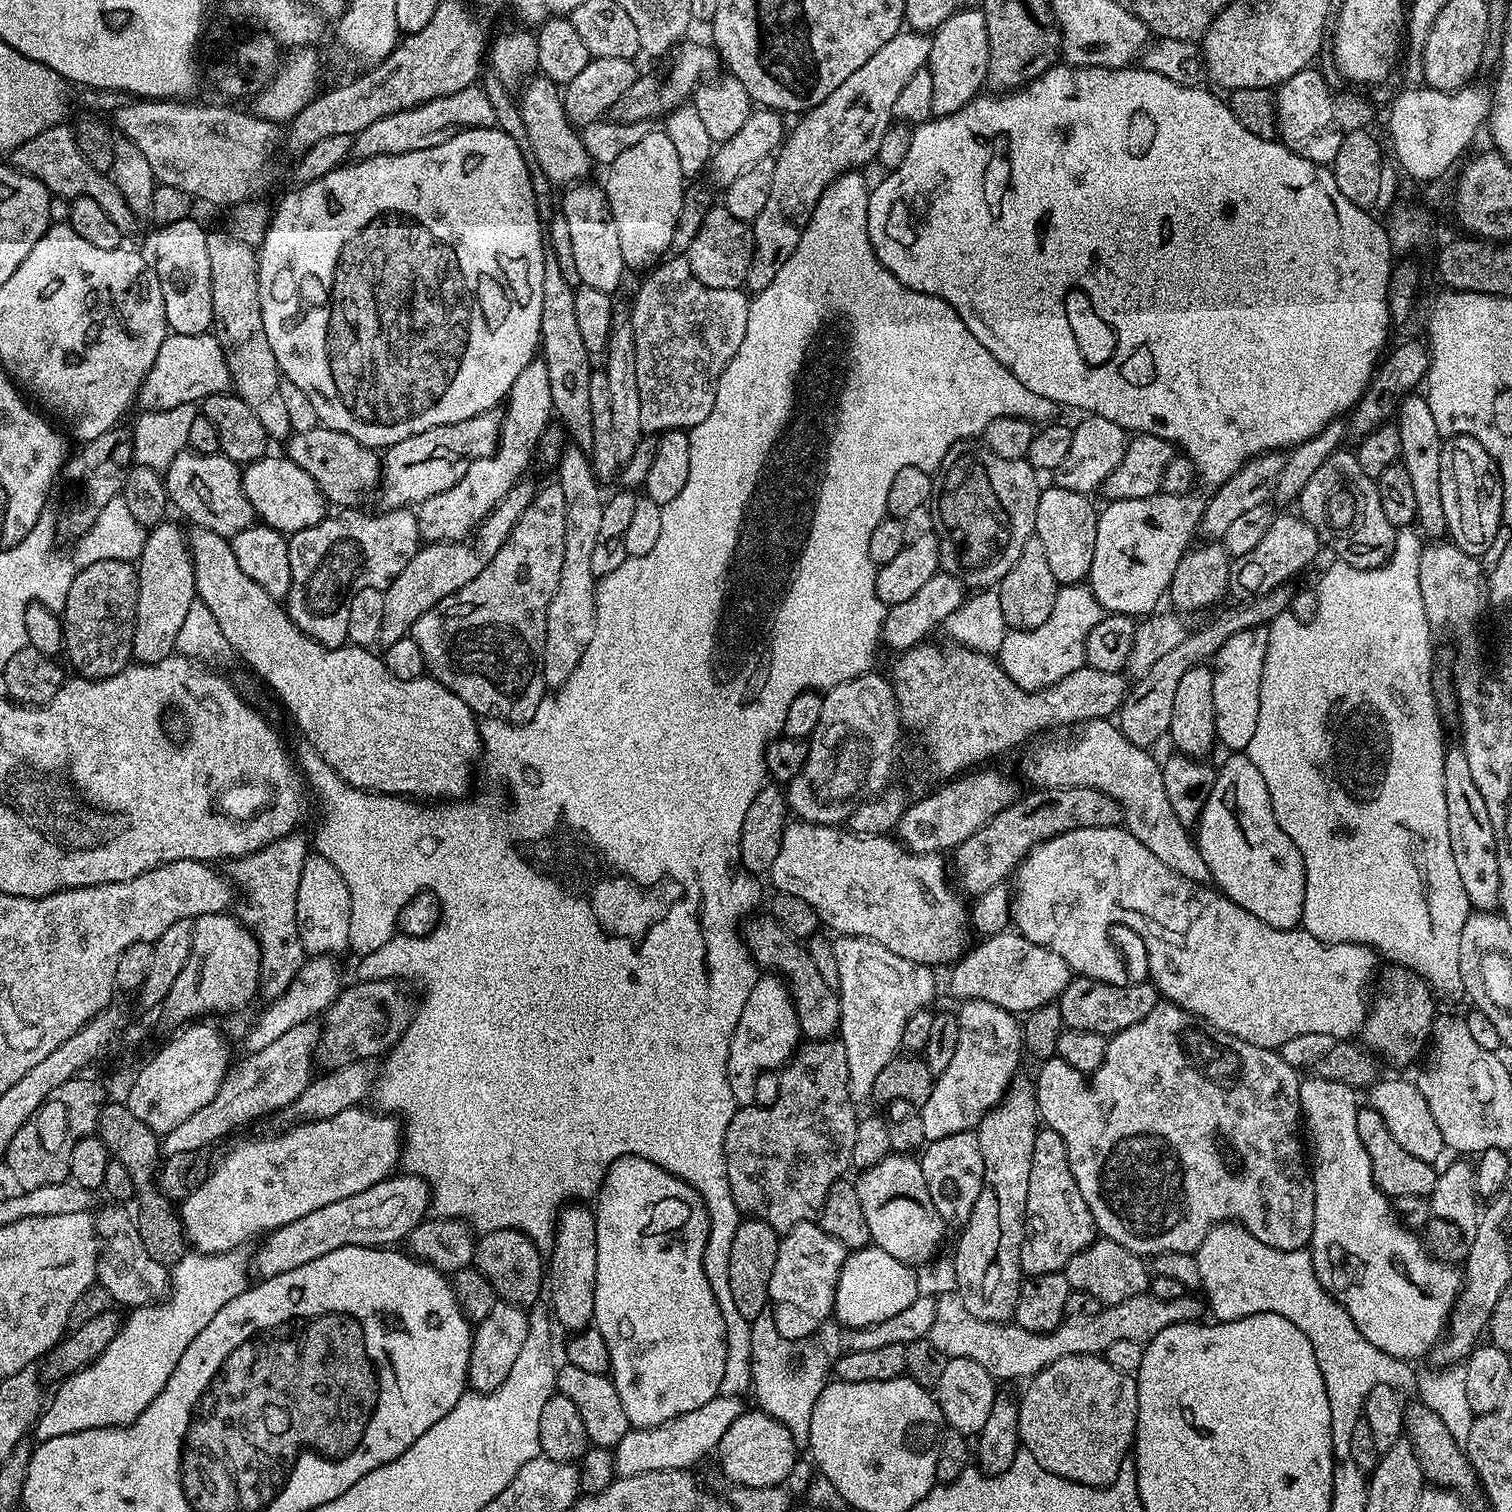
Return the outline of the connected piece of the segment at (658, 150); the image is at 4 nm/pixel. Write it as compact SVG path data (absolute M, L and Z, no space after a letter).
M649 130L646 138L614 158L606 172L608 181L603 181L602 187L614 214L614 226L618 226L624 267L651 269L661 259L660 252L671 249L671 238L678 229L680 211L684 208L686 177L678 162L678 150L674 150L667 131Z

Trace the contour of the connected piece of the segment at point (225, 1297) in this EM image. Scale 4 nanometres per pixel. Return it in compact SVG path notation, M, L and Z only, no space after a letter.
M195 1250L189 1251L178 1263L171 1265L170 1295L163 1302L148 1303L144 1307L133 1307L121 1323L118 1334L102 1350L102 1354L92 1364L79 1368L73 1376L66 1376L55 1385L56 1397L47 1401L46 1407L40 1413L40 1419L34 1425L34 1432L40 1440L58 1438L62 1434L74 1434L78 1430L91 1428L118 1428L138 1418L154 1398L166 1386L170 1374L174 1374L174 1366L182 1354L186 1354L186 1346L206 1330L210 1318L230 1302L230 1298L249 1287L250 1256L244 1250L201 1254Z

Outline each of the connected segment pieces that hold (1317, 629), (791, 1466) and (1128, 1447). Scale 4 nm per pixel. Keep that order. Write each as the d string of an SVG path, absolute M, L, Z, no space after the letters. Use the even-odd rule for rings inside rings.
M1402 528L1397 531L1392 557L1382 567L1358 570L1349 564L1332 562L1325 570L1316 588L1316 617L1309 624L1302 625L1300 632L1282 633L1280 644L1269 642L1266 646L1262 676L1268 676L1268 680L1262 680L1258 727L1254 730L1254 738L1250 738L1246 755L1254 766L1258 766L1258 774L1262 774L1266 782L1278 826L1290 834L1290 842L1294 842L1302 854L1306 870L1303 931L1327 944L1366 944L1377 953L1385 952L1392 962L1399 962L1403 967L1422 974L1441 997L1444 995L1456 1000L1464 996L1458 946L1462 942L1462 926L1466 926L1470 905L1466 890L1462 890L1462 877L1454 863L1454 853L1450 851L1450 825L1446 822L1446 789L1442 786L1446 743L1444 732L1440 729L1440 718L1436 714L1436 696L1432 693L1434 629L1428 624L1426 610L1422 606L1422 590L1418 586L1418 562L1424 545L1419 531ZM1364 672L1372 676L1372 684L1364 684Z
M746 1410L722 1434L718 1457L724 1476L736 1486L762 1486L775 1488L796 1468L798 1449L794 1438L780 1421L761 1410Z
M1100 1354L1094 1356L1067 1356L1066 1358L1058 1358L1058 1362L1046 1366L1041 1372L1037 1372L1035 1376L1027 1381L1027 1384L1028 1389L1025 1390L1024 1397L1019 1397L1018 1400L1020 1406L1018 1410L1018 1431L1020 1431L1020 1442L1023 1451L1034 1454L1038 1466L1042 1466L1050 1474L1058 1474L1058 1478L1063 1480L1085 1484L1091 1488L1107 1488L1109 1484L1112 1484L1114 1478L1118 1478L1118 1470L1122 1466L1122 1462L1129 1459L1136 1439L1138 1390L1136 1389L1135 1375L1116 1369Z

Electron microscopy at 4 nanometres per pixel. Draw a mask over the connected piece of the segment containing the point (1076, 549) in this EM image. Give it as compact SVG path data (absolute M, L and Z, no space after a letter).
M1055 486L1045 487L1038 498L1034 534L1042 538L1046 558L1050 561L1050 571L1061 586L1087 581L1088 571L1096 557L1094 542L1098 508L1096 512L1095 506L1088 500L1091 499L1085 493L1062 490Z

